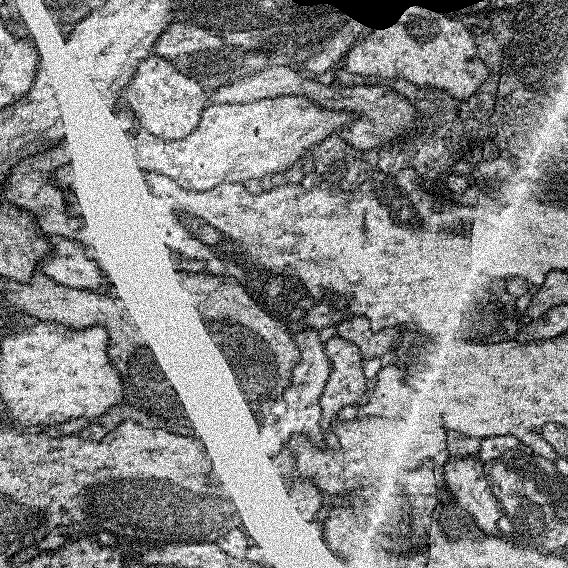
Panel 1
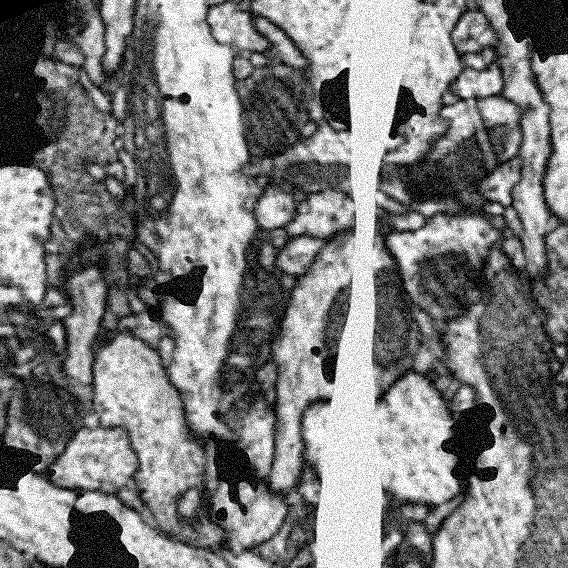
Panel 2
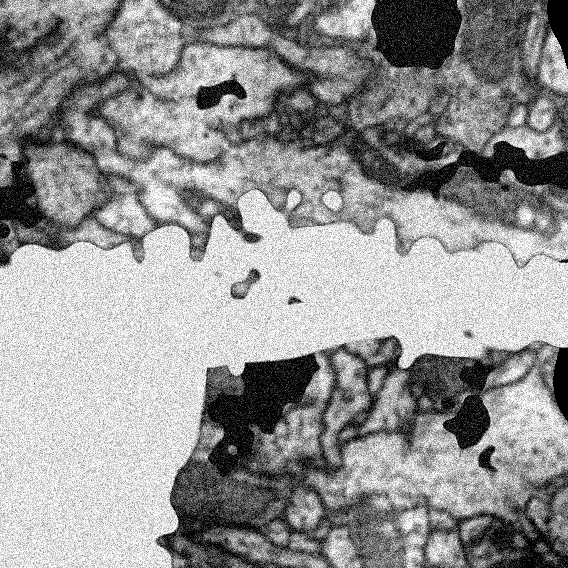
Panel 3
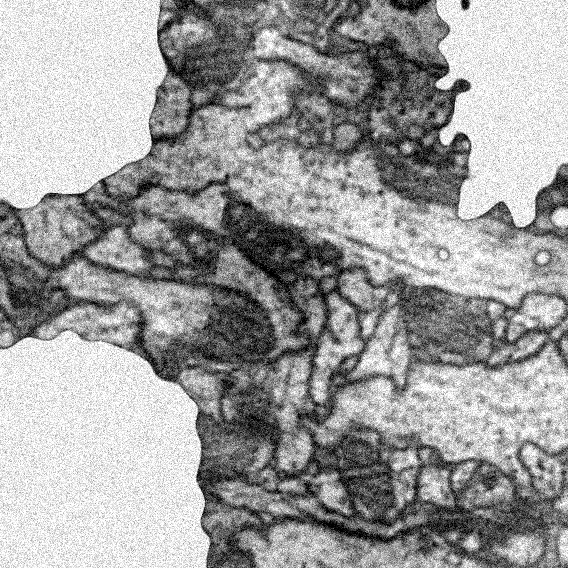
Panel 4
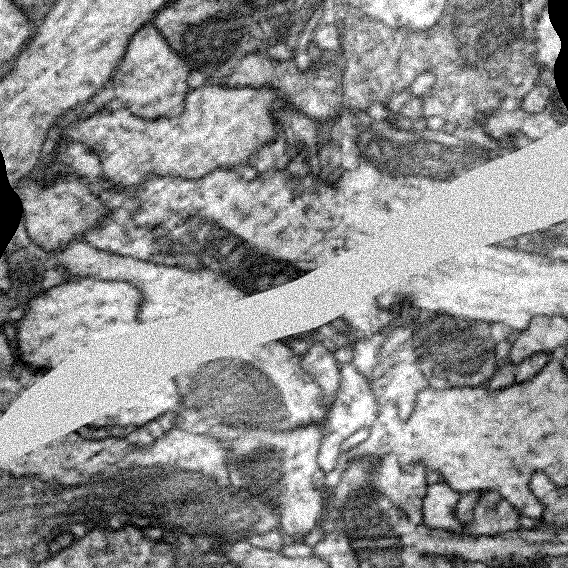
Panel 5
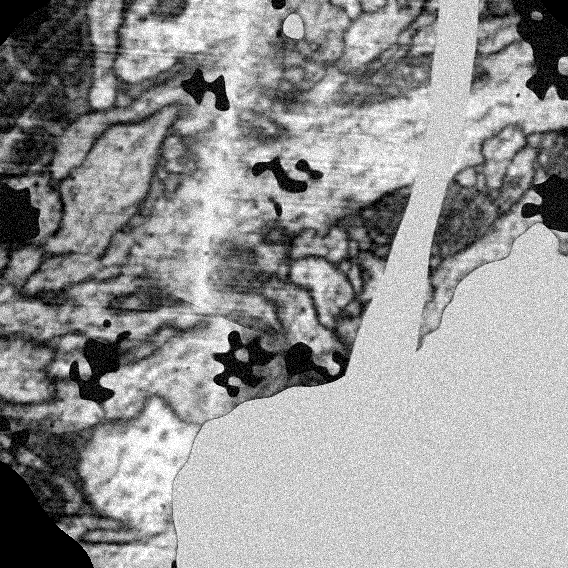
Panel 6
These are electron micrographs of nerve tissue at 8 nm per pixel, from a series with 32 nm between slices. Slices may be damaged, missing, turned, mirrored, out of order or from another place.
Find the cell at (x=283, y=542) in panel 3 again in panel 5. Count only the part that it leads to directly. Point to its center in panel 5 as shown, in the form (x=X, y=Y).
(x=272, y=541)

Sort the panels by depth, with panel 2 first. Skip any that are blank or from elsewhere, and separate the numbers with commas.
2, 5, 4, 3, 1, 6

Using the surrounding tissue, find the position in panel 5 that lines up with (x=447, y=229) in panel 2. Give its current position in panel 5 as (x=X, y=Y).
(x=307, y=489)

